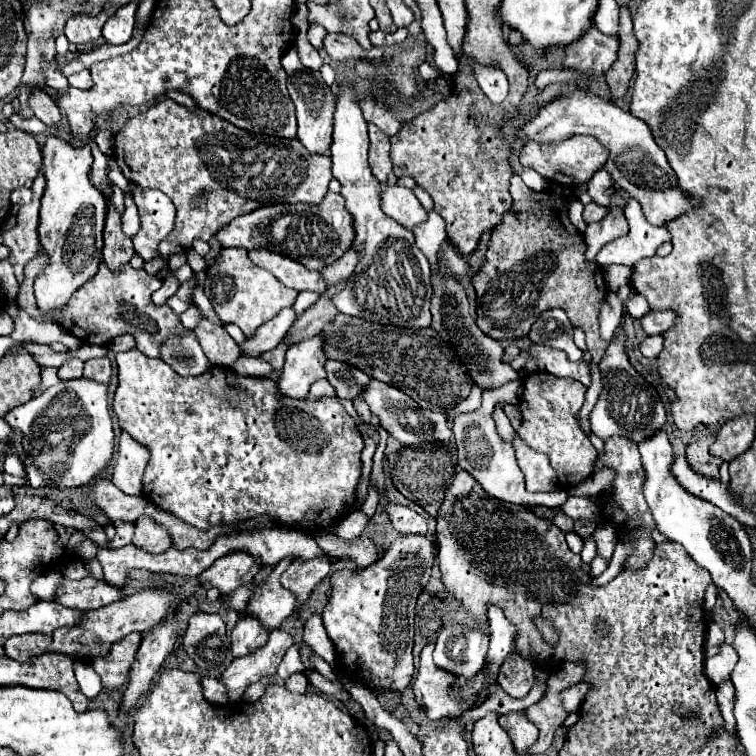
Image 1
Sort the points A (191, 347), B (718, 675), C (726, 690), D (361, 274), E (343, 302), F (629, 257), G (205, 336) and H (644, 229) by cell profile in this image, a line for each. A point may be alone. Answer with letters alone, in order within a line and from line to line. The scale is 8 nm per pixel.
A
B
C
D E
F H
G

